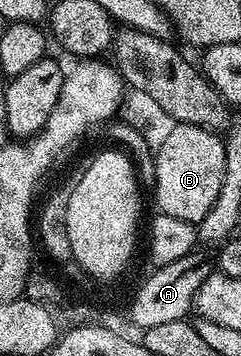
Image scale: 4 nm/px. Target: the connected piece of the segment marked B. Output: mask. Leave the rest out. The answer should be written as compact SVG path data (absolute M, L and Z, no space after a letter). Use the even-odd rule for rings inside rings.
M194 124L172 125L173 129L165 136L161 145L156 145L155 155L155 186L152 195L157 196L157 204L164 215L171 218L183 218L187 222L200 225L205 219L207 210L215 206L215 198L219 198L219 186L223 186L223 174L225 173L225 142L218 133L208 132Z

